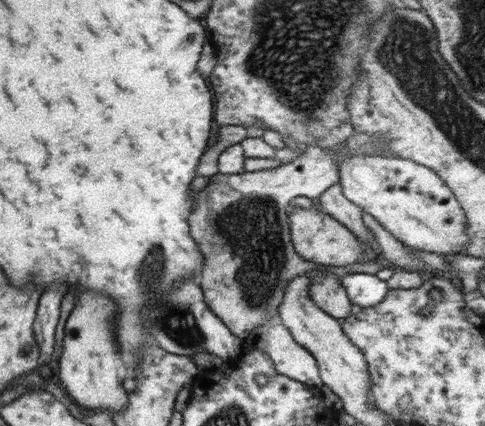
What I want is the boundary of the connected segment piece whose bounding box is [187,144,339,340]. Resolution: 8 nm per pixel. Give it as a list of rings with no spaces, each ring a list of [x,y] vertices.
[[[312,144],[286,165],[240,174],[216,173],[195,196],[193,209],[187,221],[190,235],[198,243],[200,253],[204,257],[200,287],[209,309],[222,320],[234,336],[244,340],[251,337],[253,332],[270,318],[277,321],[279,316],[277,308],[284,300],[290,279],[320,268],[316,263],[302,259],[294,251],[288,206],[297,196],[319,198],[327,188],[339,182],[336,151],[339,150],[320,148]]]

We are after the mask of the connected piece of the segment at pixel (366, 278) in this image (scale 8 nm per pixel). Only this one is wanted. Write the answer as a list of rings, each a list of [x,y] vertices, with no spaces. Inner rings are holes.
[[[353,273],[339,277],[339,283],[348,294],[352,305],[362,307],[376,306],[386,297],[387,281],[382,281],[374,274]]]

